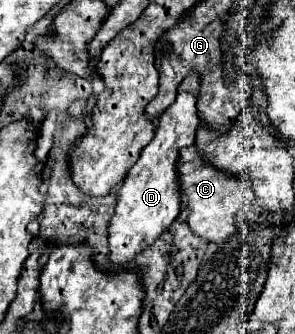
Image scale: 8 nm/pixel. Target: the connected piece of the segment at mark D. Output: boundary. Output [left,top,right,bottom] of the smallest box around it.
[109,74,201,264]

